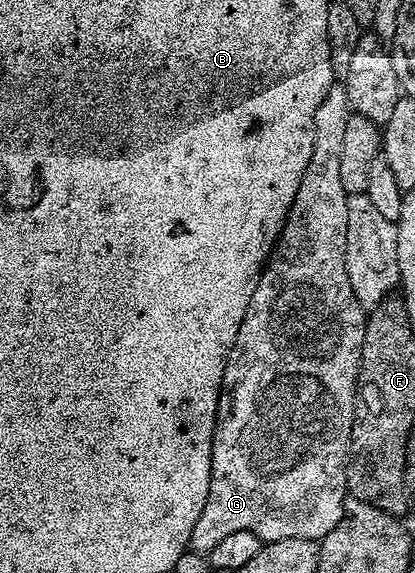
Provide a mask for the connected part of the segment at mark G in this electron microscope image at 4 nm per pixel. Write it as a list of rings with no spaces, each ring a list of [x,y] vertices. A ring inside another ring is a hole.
[[[335,81],[328,89],[328,93],[324,93],[324,101],[320,101],[320,109],[316,109],[312,157],[308,161],[308,169],[304,169],[300,189],[296,189],[296,201],[292,201],[292,209],[282,227],[282,234],[279,235],[277,243],[274,244],[274,250],[271,251],[270,257],[266,261],[266,267],[256,285],[256,293],[252,293],[248,313],[244,313],[244,321],[240,321],[240,333],[236,333],[236,341],[232,345],[230,359],[224,369],[222,392],[218,398],[218,420],[214,426],[210,492],[208,501],[204,501],[204,513],[200,513],[200,521],[196,521],[196,529],[192,529],[189,546],[191,551],[209,553],[221,539],[229,537],[231,533],[240,533],[240,529],[248,529],[248,533],[256,533],[256,537],[260,537],[263,543],[284,541],[285,539],[321,541],[342,520],[342,509],[348,498],[346,460],[350,453],[350,434],[354,424],[358,370],[362,367],[362,346],[368,318],[360,301],[356,301],[356,293],[352,293],[352,281],[348,281],[348,269],[346,268],[348,205],[346,204],[347,193],[344,184],[340,182],[340,152],[342,152],[344,142],[344,129],[348,125],[348,117],[351,113],[348,93],[345,92],[341,82]]]

